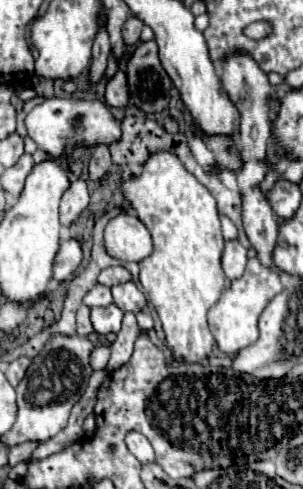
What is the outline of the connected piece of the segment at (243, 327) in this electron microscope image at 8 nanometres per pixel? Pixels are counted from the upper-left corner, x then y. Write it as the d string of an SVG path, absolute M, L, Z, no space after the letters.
M252 258L248 260L248 266L246 266L246 272L232 280L230 288L222 292L220 300L216 306L210 308L208 312L208 326L218 342L218 348L228 354L228 356L234 356L238 350L250 346L252 342L256 342L258 338L258 316L262 314L262 310L266 308L266 304L282 290L282 284L280 284L280 278L276 272L272 272L270 268L262 266L258 262L258 258Z

